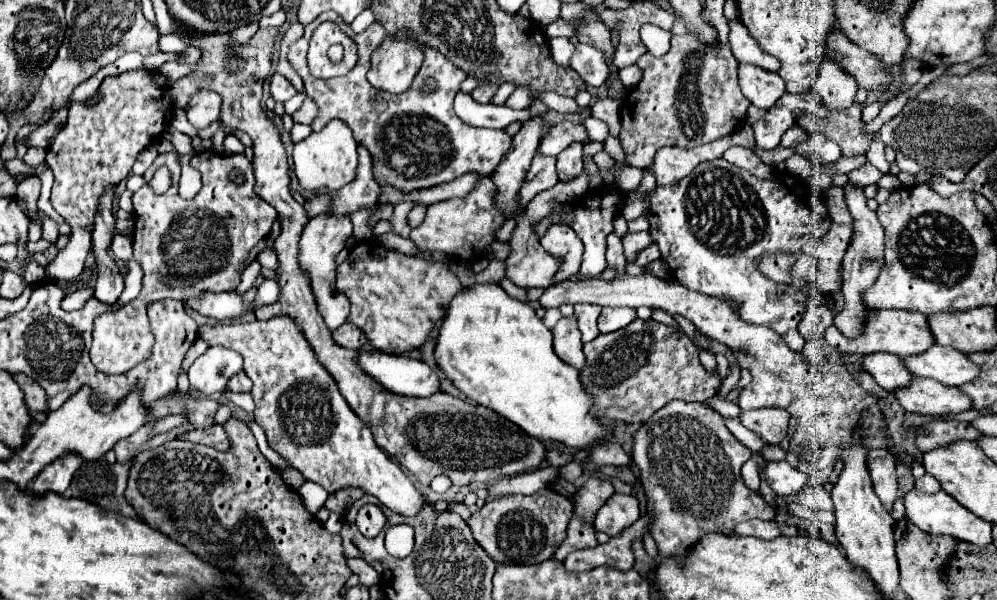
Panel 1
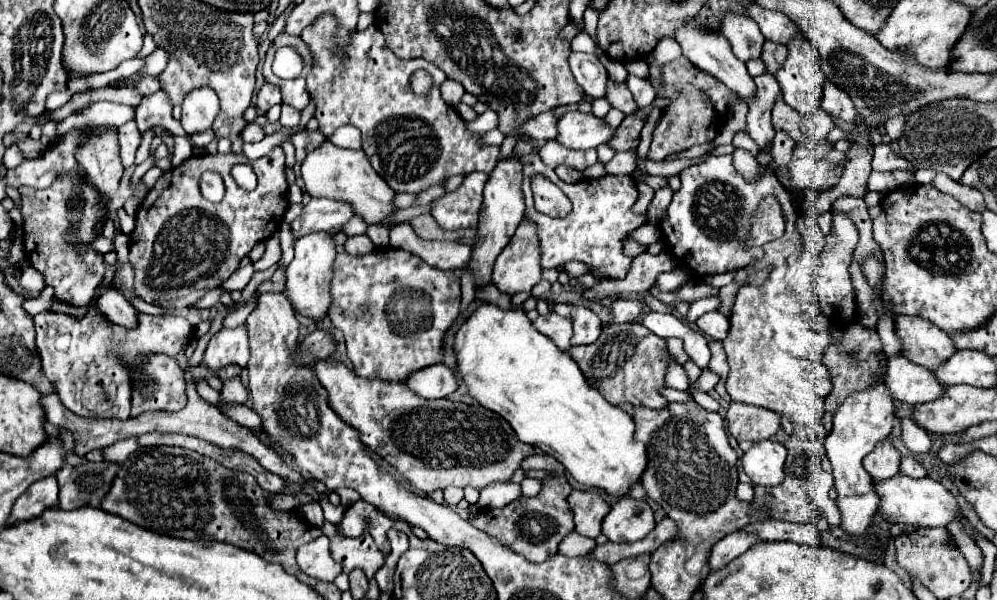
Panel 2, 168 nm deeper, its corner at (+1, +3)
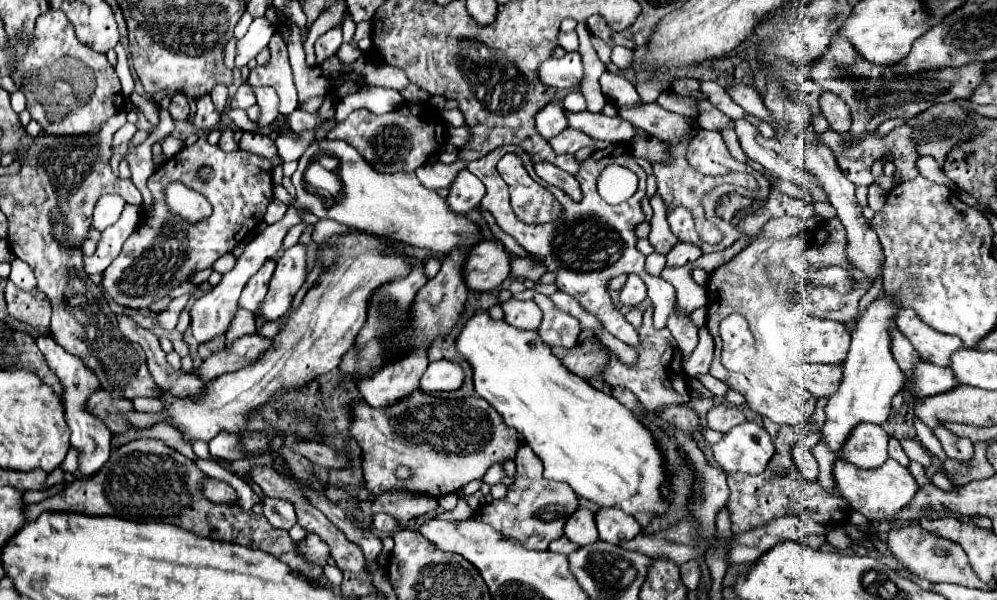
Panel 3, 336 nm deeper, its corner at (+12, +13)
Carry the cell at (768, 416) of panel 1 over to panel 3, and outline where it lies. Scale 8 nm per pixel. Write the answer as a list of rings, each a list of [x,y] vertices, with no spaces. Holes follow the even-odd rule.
[[[717,405],[707,413],[707,425],[709,429],[727,433],[731,427],[737,427],[747,421],[745,409],[735,405]]]

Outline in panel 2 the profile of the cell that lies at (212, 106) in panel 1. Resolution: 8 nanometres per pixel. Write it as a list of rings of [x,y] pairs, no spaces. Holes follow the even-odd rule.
[[[206,87],[194,89],[192,93],[186,95],[182,103],[180,123],[188,135],[206,131],[212,127],[212,121],[218,115],[218,109],[220,109],[220,101],[212,89],[206,89]]]

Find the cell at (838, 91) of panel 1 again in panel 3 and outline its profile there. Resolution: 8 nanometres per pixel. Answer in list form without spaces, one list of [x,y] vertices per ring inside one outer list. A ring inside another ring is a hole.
[[[823,91],[819,103],[821,103],[821,113],[829,121],[831,129],[837,133],[845,133],[849,129],[849,123],[851,123],[849,107],[845,107],[845,101],[839,99],[831,91]]]

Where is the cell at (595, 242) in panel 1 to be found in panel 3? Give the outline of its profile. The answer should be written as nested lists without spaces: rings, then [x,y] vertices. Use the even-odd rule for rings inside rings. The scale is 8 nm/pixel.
[[[503,145],[503,147],[497,147],[493,149],[491,153],[485,155],[485,159],[477,159],[477,161],[471,161],[469,163],[469,171],[473,175],[477,175],[483,185],[487,187],[487,195],[481,199],[481,205],[491,211],[491,215],[495,217],[497,225],[509,233],[527,253],[535,253],[535,255],[541,255],[545,261],[545,267],[549,271],[555,271],[557,273],[557,285],[561,291],[573,295],[587,311],[591,311],[593,315],[597,315],[597,319],[601,319],[603,327],[615,335],[617,339],[625,341],[627,345],[639,345],[639,335],[635,328],[625,321],[625,317],[611,305],[611,299],[607,295],[607,281],[611,277],[617,277],[617,275],[639,275],[643,279],[643,283],[647,286],[647,295],[650,298],[653,307],[653,323],[655,327],[665,327],[667,325],[667,319],[675,307],[675,287],[671,283],[667,283],[665,279],[661,277],[653,277],[645,271],[645,261],[643,261],[643,253],[639,253],[635,249],[635,225],[641,223],[645,217],[643,217],[643,211],[639,207],[639,201],[641,197],[645,195],[645,179],[647,179],[647,173],[635,163],[635,159],[631,157],[631,149],[627,145],[609,145],[607,149],[601,149],[601,151],[595,151],[589,159],[583,161],[581,165],[581,173],[577,175],[577,181],[581,185],[581,191],[583,191],[583,199],[579,203],[575,203],[565,191],[561,191],[559,187],[546,185],[547,189],[561,201],[561,205],[565,207],[565,213],[561,219],[557,221],[551,221],[551,223],[543,223],[543,225],[529,225],[529,223],[523,223],[517,219],[517,215],[513,213],[513,207],[511,207],[511,199],[509,199],[509,187],[507,183],[501,179],[501,175],[497,173],[497,161],[509,153],[509,151],[515,151],[520,155],[524,167],[529,175],[539,183],[544,182],[536,175],[534,169],[533,159],[527,151],[515,145]],[[611,163],[617,163],[621,167],[627,167],[631,169],[633,173],[637,173],[639,177],[639,189],[635,191],[633,197],[629,197],[625,203],[621,205],[609,205],[601,199],[599,191],[597,191],[597,179],[601,175],[601,171],[611,165]]]

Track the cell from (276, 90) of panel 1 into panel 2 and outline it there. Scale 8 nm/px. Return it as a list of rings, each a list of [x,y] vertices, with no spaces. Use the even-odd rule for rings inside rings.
[[[268,83],[262,85],[262,89],[258,91],[258,97],[256,97],[258,117],[266,115],[268,109],[270,109],[272,105],[278,105],[278,103],[282,103],[282,93],[280,93],[280,89],[274,87],[274,85],[268,85]]]

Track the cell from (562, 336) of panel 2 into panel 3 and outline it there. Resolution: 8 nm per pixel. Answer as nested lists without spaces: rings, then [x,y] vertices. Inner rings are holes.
[[[511,297],[503,303],[505,321],[517,329],[539,329],[543,313],[535,301],[519,301]]]

